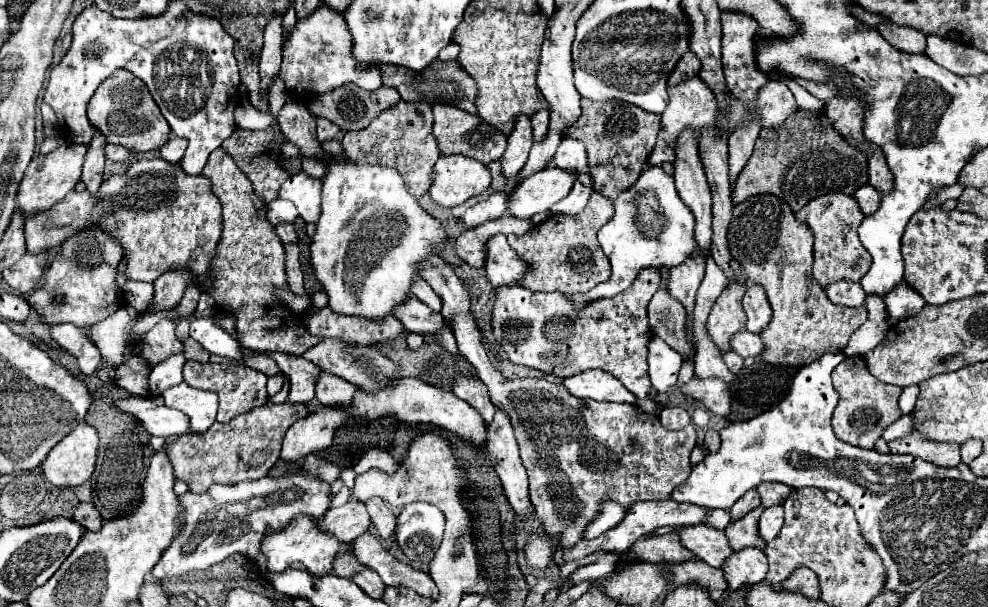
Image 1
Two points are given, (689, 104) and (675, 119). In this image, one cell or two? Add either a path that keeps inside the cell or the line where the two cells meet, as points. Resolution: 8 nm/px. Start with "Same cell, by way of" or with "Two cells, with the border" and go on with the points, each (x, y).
Same cell, by way of (681, 112)

